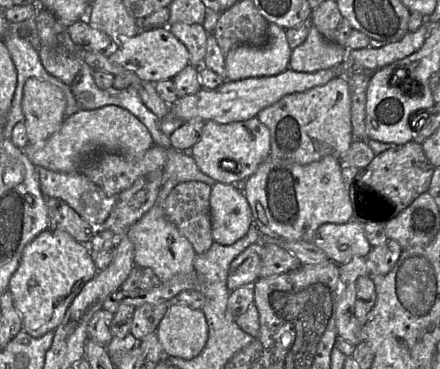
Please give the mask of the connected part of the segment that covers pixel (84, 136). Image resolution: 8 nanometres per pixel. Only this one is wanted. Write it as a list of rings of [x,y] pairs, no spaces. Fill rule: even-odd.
[[[115,105],[96,109],[80,109],[68,116],[61,127],[44,143],[27,144],[21,150],[36,167],[74,173],[81,171],[86,157],[95,151],[107,150],[130,156],[141,156],[154,145],[147,128],[128,110]]]

